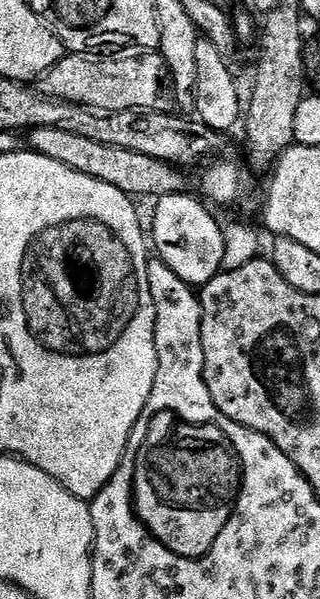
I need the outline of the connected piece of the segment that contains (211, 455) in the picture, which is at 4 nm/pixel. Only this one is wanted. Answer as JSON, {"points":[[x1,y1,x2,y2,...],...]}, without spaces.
{"points":[[165,412,150,420,150,432,138,452,132,481,132,505,137,519,143,522,149,535,161,542,172,554,183,558,202,558,222,536,222,528,230,520,240,498,242,471,230,440,213,426,191,426]]}

